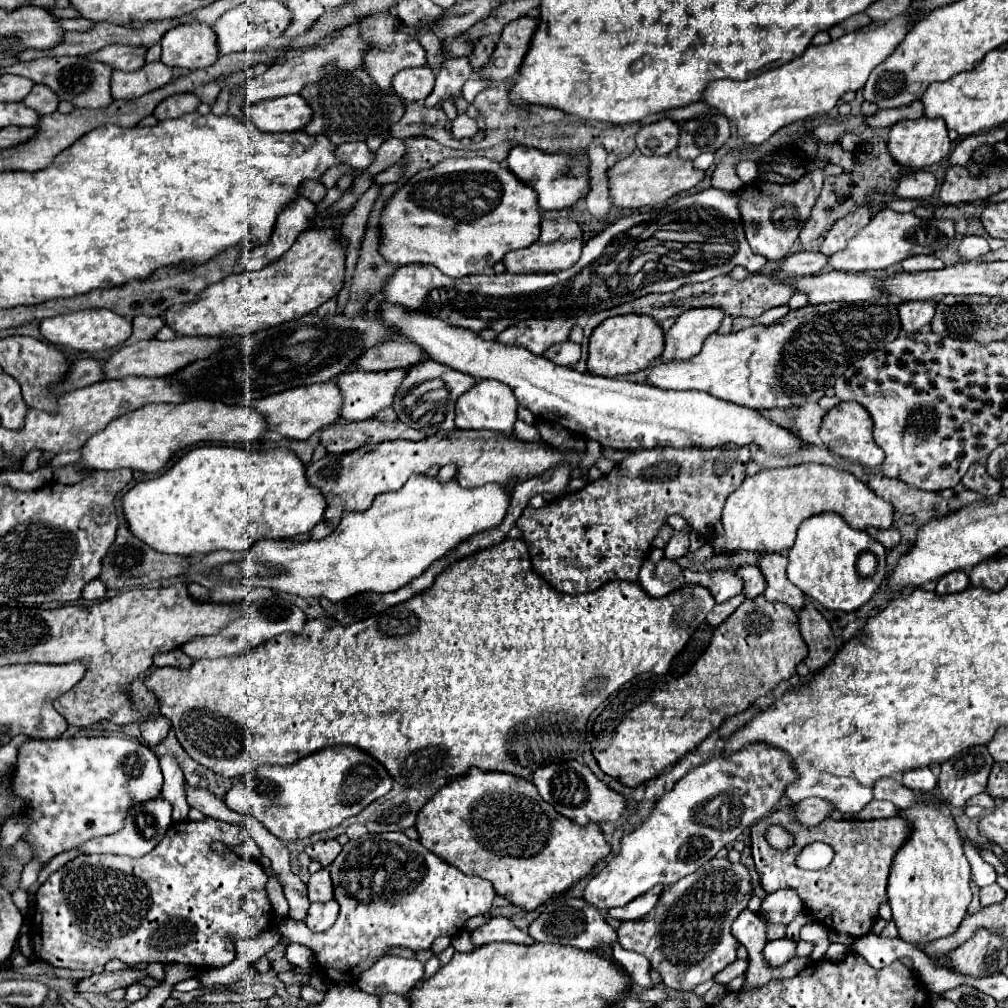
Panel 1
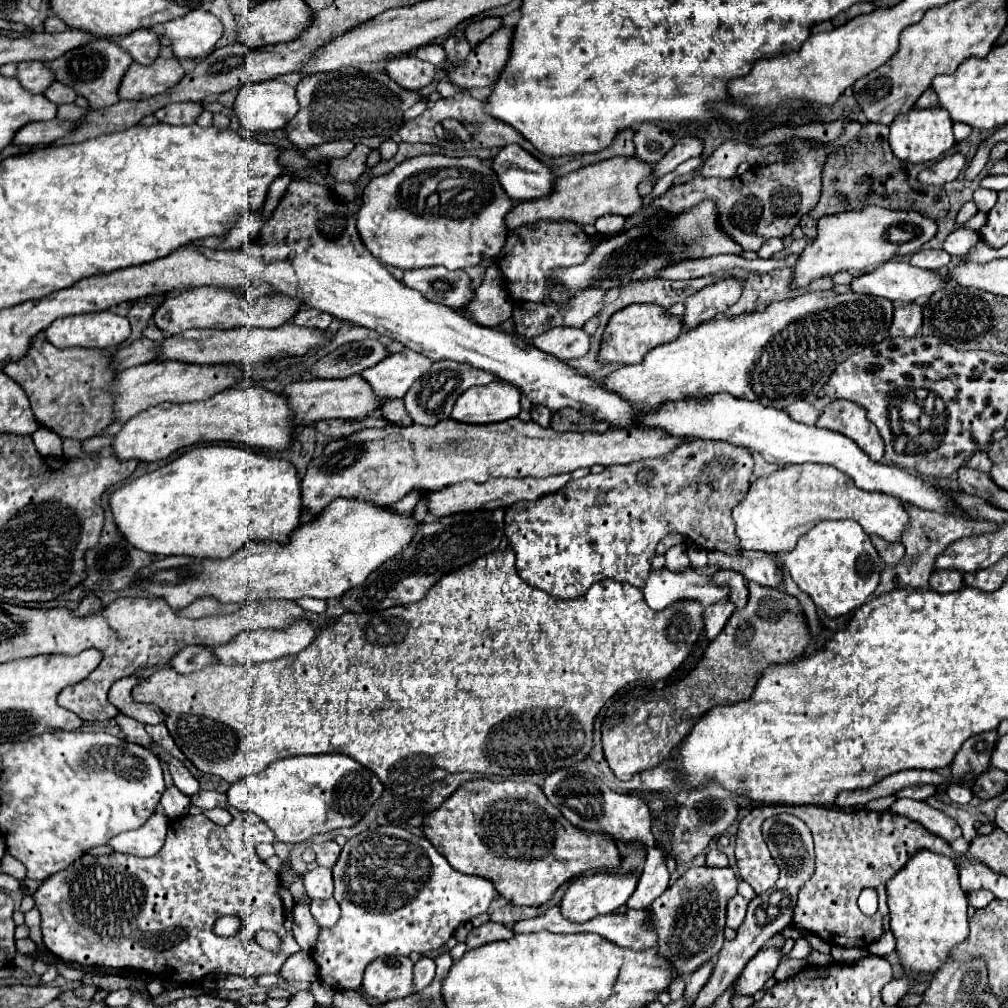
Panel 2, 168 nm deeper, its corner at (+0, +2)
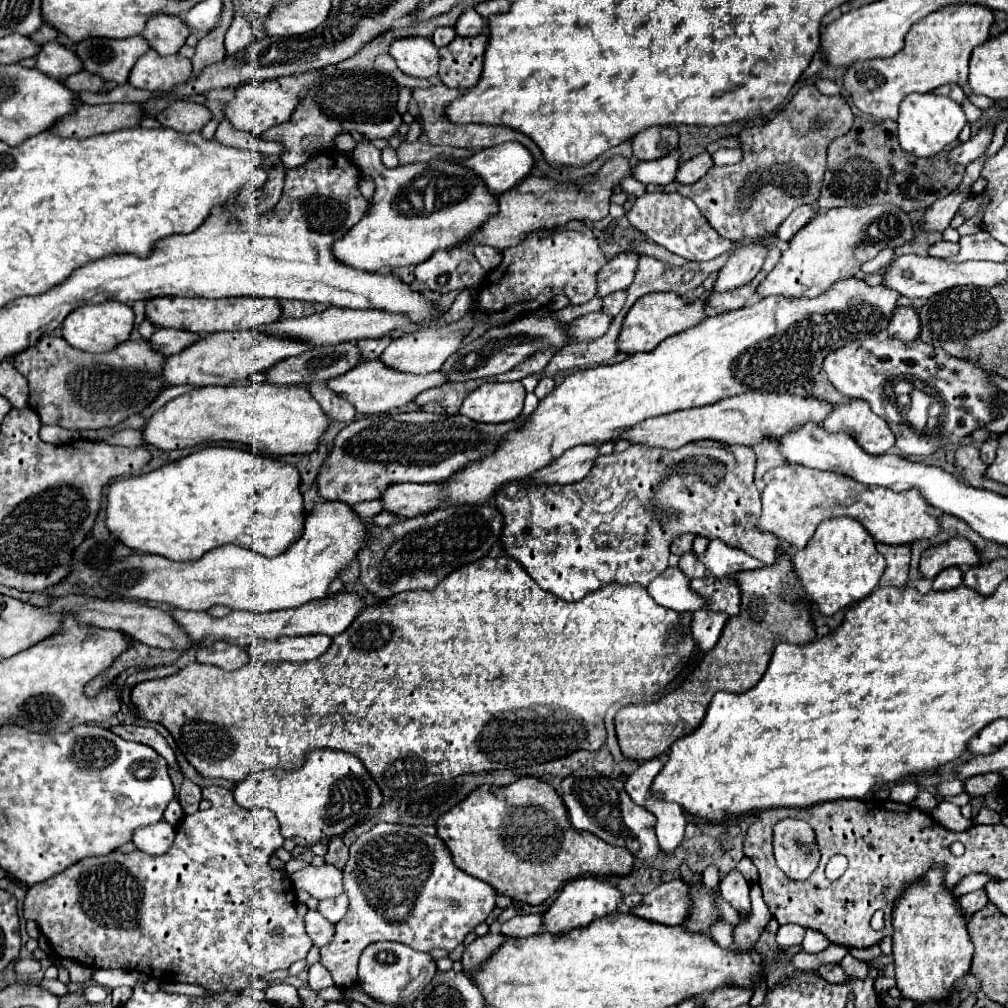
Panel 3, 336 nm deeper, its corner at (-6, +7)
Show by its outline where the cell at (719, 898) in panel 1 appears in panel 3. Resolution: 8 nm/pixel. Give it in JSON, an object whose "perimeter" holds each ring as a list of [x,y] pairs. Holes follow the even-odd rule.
{"perimeter":[[[688,885],[690,887],[690,901],[692,911],[686,919],[686,931],[696,933],[710,933],[710,925],[720,919],[720,911],[716,905],[716,899],[720,897],[720,887],[706,887],[706,885]]]}

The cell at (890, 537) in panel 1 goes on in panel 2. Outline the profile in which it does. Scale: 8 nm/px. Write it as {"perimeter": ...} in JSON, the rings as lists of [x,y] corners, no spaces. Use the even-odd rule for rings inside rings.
{"perimeter":[[[870,536],[870,538],[872,538],[872,544],[874,544],[874,548],[878,550],[878,554],[880,554],[880,558],[884,560],[886,566],[896,566],[896,564],[902,560],[902,556],[904,556],[904,546],[902,546],[900,542],[890,544],[890,542],[886,542],[886,540],[878,538],[878,536]]]}

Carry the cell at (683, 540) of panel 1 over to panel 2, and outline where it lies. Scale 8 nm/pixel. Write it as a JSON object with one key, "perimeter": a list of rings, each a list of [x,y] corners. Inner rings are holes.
{"perimeter":[[[672,546],[668,552],[666,552],[666,568],[670,572],[684,572],[688,568],[692,568],[690,564],[690,558],[686,554],[686,546]]]}

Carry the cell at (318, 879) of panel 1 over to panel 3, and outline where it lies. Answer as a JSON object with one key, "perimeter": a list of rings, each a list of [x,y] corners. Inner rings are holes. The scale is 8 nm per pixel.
{"perimeter":[[[308,865],[304,869],[298,869],[290,875],[292,885],[296,889],[308,891],[316,899],[326,899],[326,897],[336,897],[342,893],[342,871],[334,865]]]}

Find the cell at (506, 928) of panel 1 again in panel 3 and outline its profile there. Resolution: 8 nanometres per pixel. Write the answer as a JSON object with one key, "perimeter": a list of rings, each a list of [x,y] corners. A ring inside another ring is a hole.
{"perimeter":[[[486,933],[484,937],[478,937],[478,939],[474,939],[468,947],[466,947],[466,951],[464,951],[464,955],[462,955],[462,965],[464,965],[464,971],[466,973],[470,973],[470,971],[474,971],[490,953],[494,953],[496,951],[496,947],[498,945],[502,945],[506,941],[506,937],[502,935],[502,933]]]}

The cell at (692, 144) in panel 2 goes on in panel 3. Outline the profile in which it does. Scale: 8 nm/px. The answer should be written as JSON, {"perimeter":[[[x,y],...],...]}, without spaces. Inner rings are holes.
{"perimeter":[[[676,149],[658,161],[640,161],[634,169],[634,179],[638,179],[644,185],[648,185],[648,183],[666,185],[666,183],[674,181],[674,175],[678,169],[678,159],[680,159],[680,151]]]}

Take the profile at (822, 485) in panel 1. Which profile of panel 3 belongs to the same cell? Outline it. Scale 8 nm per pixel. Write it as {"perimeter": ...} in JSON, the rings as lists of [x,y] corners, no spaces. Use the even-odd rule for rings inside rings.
{"perimeter":[[[790,463],[770,469],[764,475],[764,483],[758,529],[770,531],[780,541],[790,543],[796,549],[804,549],[816,527],[824,519],[832,517],[858,519],[878,543],[886,545],[910,545],[916,539],[930,539],[938,533],[938,521],[928,513],[930,505],[924,503],[918,491],[894,493],[884,487],[866,487],[836,471],[818,471]]]}

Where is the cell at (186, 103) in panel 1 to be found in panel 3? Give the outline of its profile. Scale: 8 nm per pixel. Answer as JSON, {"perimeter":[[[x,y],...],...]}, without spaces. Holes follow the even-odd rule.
{"perimeter":[[[174,101],[168,109],[158,113],[156,119],[164,127],[176,129],[180,133],[190,133],[190,131],[200,131],[212,119],[212,113],[208,107],[198,105],[198,103]]]}

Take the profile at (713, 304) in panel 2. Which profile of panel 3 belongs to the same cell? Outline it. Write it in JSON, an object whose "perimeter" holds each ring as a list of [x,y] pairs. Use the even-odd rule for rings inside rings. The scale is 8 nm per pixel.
{"perimeter":[[[762,243],[740,245],[726,261],[726,265],[718,271],[718,277],[710,293],[726,293],[744,287],[758,275],[764,257],[766,257],[766,249]]]}

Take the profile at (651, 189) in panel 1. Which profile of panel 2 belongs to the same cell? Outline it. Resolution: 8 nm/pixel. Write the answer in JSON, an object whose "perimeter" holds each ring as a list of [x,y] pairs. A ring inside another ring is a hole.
{"perimeter":[[[618,156],[598,164],[584,166],[576,172],[560,176],[554,182],[554,188],[548,196],[528,200],[528,202],[518,202],[504,218],[504,224],[508,230],[528,226],[538,220],[568,220],[586,226],[586,224],[594,224],[604,214],[622,214],[622,216],[636,214],[642,208],[642,196],[638,192],[638,184],[642,180],[648,180],[650,172],[652,166],[636,160],[634,156],[632,158]]]}

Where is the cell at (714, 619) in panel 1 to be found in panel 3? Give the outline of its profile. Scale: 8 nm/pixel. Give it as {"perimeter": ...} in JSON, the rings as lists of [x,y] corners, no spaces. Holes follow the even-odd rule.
{"perimeter":[[[710,609],[694,611],[692,635],[694,635],[698,647],[704,651],[712,649],[718,643],[726,621],[728,621],[728,615],[722,611],[710,611]]]}

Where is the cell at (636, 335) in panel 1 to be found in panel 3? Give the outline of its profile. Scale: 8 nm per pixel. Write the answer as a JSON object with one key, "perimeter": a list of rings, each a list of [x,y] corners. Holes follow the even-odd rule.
{"perimeter":[[[648,293],[640,297],[628,311],[622,323],[622,331],[618,337],[618,351],[634,355],[642,351],[652,351],[658,343],[662,343],[666,337],[676,335],[680,331],[686,331],[700,323],[704,315],[704,301],[686,301],[684,297],[678,297],[674,293]]]}

